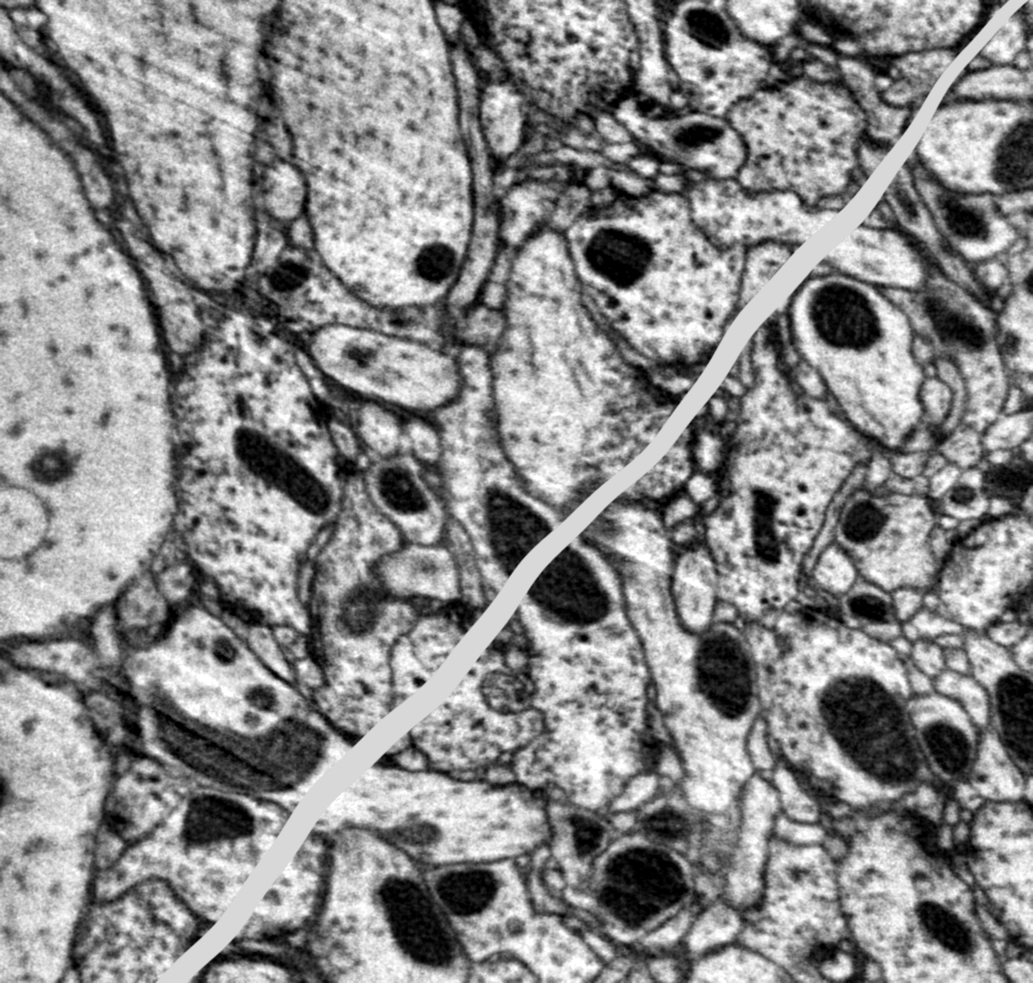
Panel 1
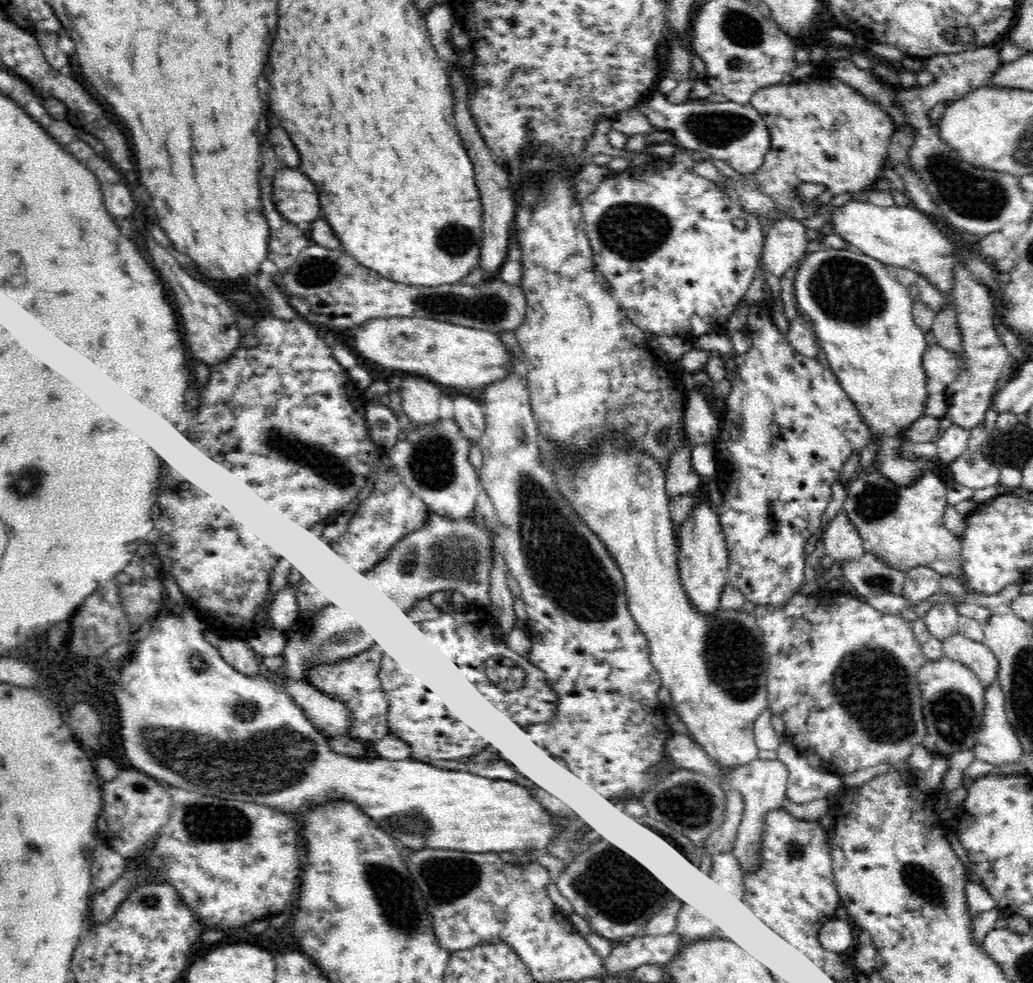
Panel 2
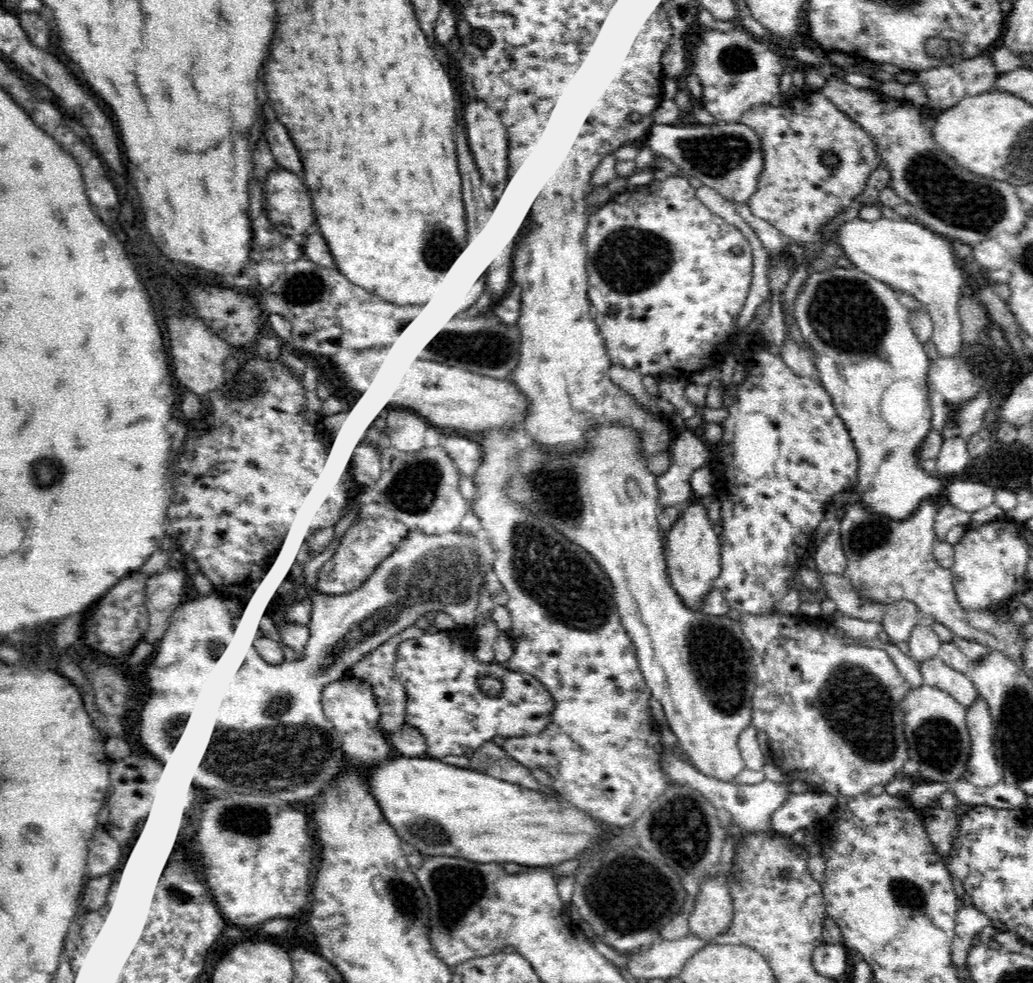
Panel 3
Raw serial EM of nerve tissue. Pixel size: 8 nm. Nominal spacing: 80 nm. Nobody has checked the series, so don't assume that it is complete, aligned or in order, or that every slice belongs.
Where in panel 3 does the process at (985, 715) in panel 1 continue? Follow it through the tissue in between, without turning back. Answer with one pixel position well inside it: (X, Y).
(936, 674)

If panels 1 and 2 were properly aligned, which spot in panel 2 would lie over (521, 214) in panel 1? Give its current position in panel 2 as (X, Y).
(534, 198)

